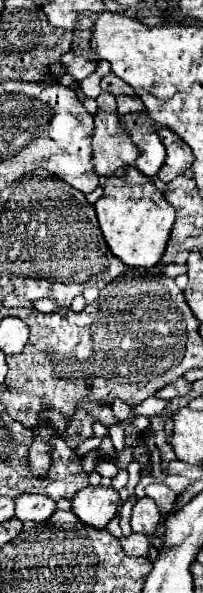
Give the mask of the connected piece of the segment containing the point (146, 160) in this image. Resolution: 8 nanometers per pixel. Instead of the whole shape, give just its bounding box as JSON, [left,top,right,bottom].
[124,112,165,177]

